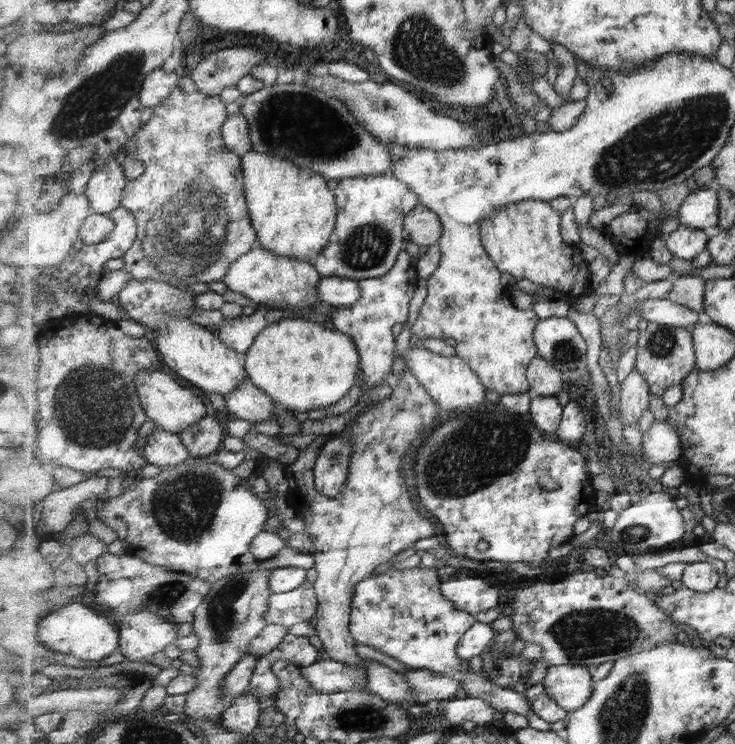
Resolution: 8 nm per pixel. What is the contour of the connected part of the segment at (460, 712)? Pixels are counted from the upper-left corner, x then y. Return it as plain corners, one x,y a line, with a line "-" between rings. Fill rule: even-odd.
467,698
450,699
445,708
445,718
452,727
461,728
463,722
471,720
483,726
489,726
495,720
497,708
493,708
486,700
482,698

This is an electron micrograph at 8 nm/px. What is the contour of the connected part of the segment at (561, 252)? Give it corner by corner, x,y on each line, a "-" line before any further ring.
523,200
509,204
495,212
491,218
485,218
481,224
481,240
489,257
497,264
501,272
512,274
518,280
530,280
535,285
546,286
561,292
568,302
577,302
591,292
593,284
589,282
589,262
581,258
577,245
568,244
561,236
561,212
553,208
550,202

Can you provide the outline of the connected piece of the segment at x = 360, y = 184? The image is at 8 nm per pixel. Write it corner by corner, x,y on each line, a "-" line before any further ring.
373,174
357,178
339,179
335,188
337,199
336,230
333,231
329,244
313,261
315,268
323,277
338,276
351,280
381,278
395,267
406,241
404,220
413,208
422,204
419,195
410,186
397,179
393,174

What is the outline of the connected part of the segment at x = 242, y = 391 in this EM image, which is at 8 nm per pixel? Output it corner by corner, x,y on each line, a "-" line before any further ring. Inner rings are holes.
245,379
239,389
223,396
226,401
226,411
231,417
239,417
253,424
271,420
277,403
253,384
252,379

